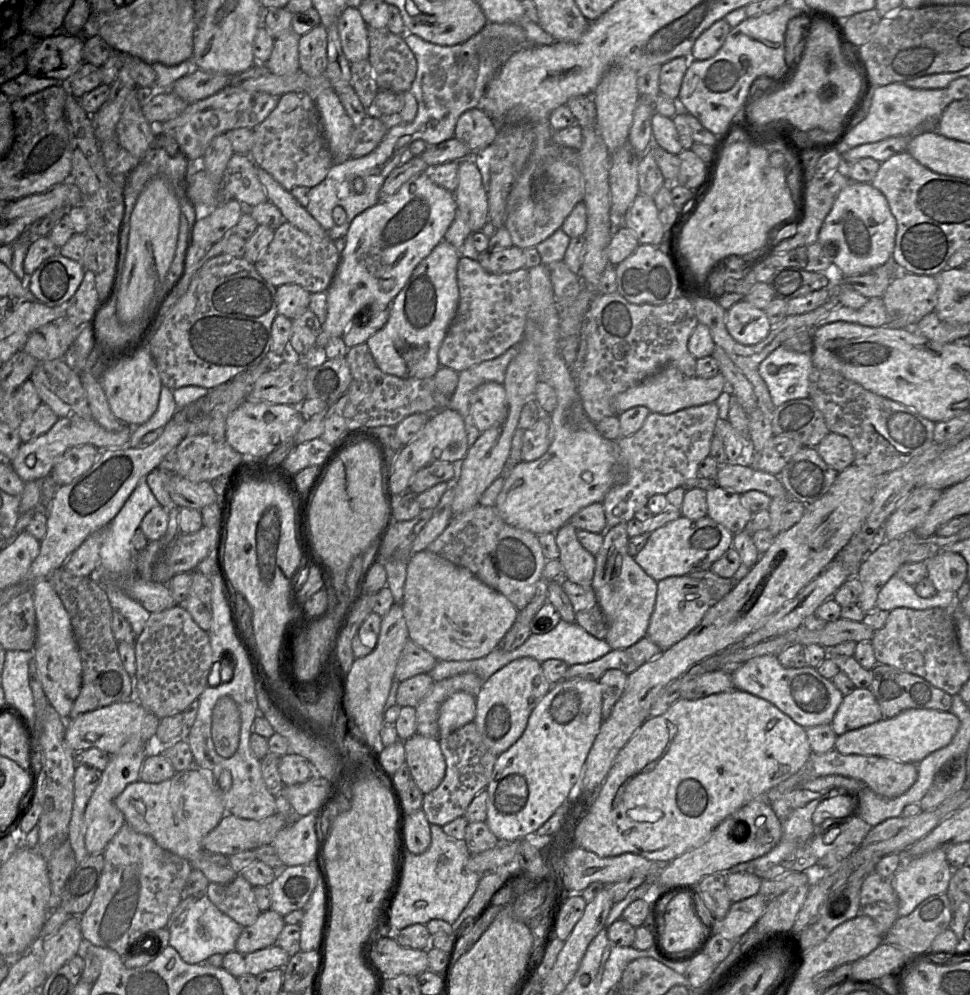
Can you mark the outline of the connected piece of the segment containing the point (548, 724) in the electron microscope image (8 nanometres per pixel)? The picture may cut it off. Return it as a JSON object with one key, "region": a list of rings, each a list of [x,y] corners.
{"region":[[[570,679],[553,684],[533,709],[522,736],[494,764],[486,786],[486,824],[499,841],[520,841],[533,836],[564,803],[577,798],[577,788],[602,719],[601,684]]]}

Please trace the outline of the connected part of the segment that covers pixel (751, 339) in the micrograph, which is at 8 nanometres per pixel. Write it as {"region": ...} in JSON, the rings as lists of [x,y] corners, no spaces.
{"region":[[[745,300],[735,303],[726,311],[726,329],[742,345],[755,345],[765,339],[771,324],[764,310]]]}

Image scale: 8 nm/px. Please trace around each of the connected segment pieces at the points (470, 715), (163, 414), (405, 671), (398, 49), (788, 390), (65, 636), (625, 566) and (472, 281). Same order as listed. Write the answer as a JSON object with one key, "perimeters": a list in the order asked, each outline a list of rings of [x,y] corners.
{"perimeters":[[[[462,691],[453,693],[439,709],[439,738],[446,738],[456,729],[472,722],[475,715],[476,697]]],[[[163,385],[155,413],[145,423],[132,428],[128,446],[130,448],[137,448],[145,434],[166,426],[167,423],[172,420],[177,410],[178,408],[173,397],[173,391]]],[[[409,639],[398,659],[394,678],[402,682],[415,675],[427,674],[437,662],[438,660],[432,654]]],[[[368,29],[369,61],[375,80],[381,89],[404,93],[410,91],[417,75],[417,60],[405,42],[404,35],[396,35],[387,29]]],[[[780,345],[773,350],[758,367],[759,375],[768,388],[775,407],[794,400],[809,398],[809,375],[813,368],[811,353],[799,353]]],[[[38,579],[30,587],[36,614],[37,634],[33,652],[42,689],[59,715],[67,721],[82,685],[82,663],[69,615],[47,579]]],[[[626,523],[617,524],[603,534],[603,543],[595,555],[592,588],[607,624],[605,641],[612,650],[626,649],[646,637],[657,596],[657,581],[629,555]]],[[[461,256],[457,267],[459,303],[456,315],[438,351],[440,366],[462,372],[497,358],[523,338],[530,307],[528,269],[492,274],[476,260]]]]}

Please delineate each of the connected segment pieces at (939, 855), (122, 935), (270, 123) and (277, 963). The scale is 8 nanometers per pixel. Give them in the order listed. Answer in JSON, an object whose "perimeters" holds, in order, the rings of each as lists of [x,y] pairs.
{"perimeters":[[[[936,849],[915,858],[907,858],[906,851],[904,852],[901,867],[890,878],[899,900],[899,917],[911,914],[917,905],[929,896],[947,892],[953,869],[947,861],[945,851],[946,849]]],[[[126,822],[102,854],[104,867],[93,900],[80,916],[80,930],[83,939],[94,946],[115,951],[124,961],[145,935],[168,926],[171,914],[182,901],[181,893],[192,867],[186,859],[161,848],[152,837],[137,833]]],[[[305,92],[281,95],[277,107],[253,131],[254,144],[249,153],[251,159],[287,190],[298,186],[313,188],[326,178],[335,164],[324,136],[315,98]]],[[[276,944],[251,953],[232,951],[223,957],[222,967],[238,978],[244,974],[258,974],[275,968],[284,968],[290,956]]]]}

